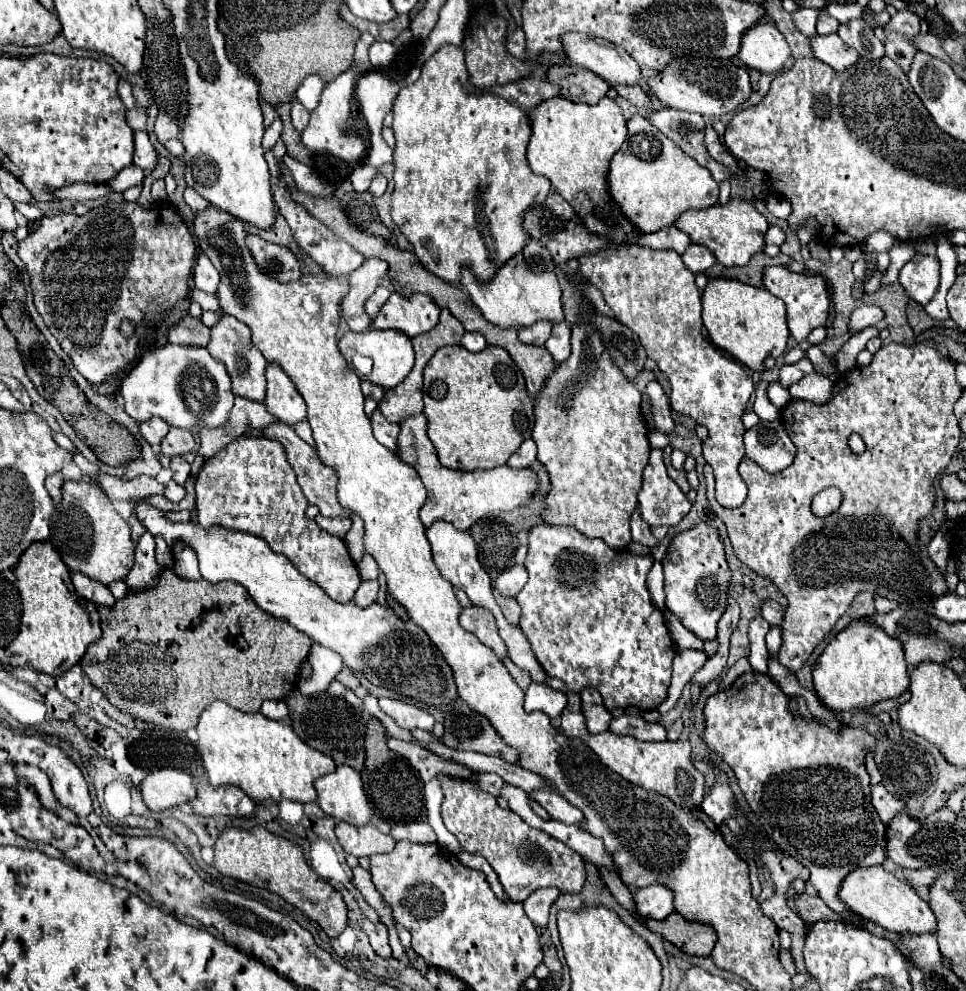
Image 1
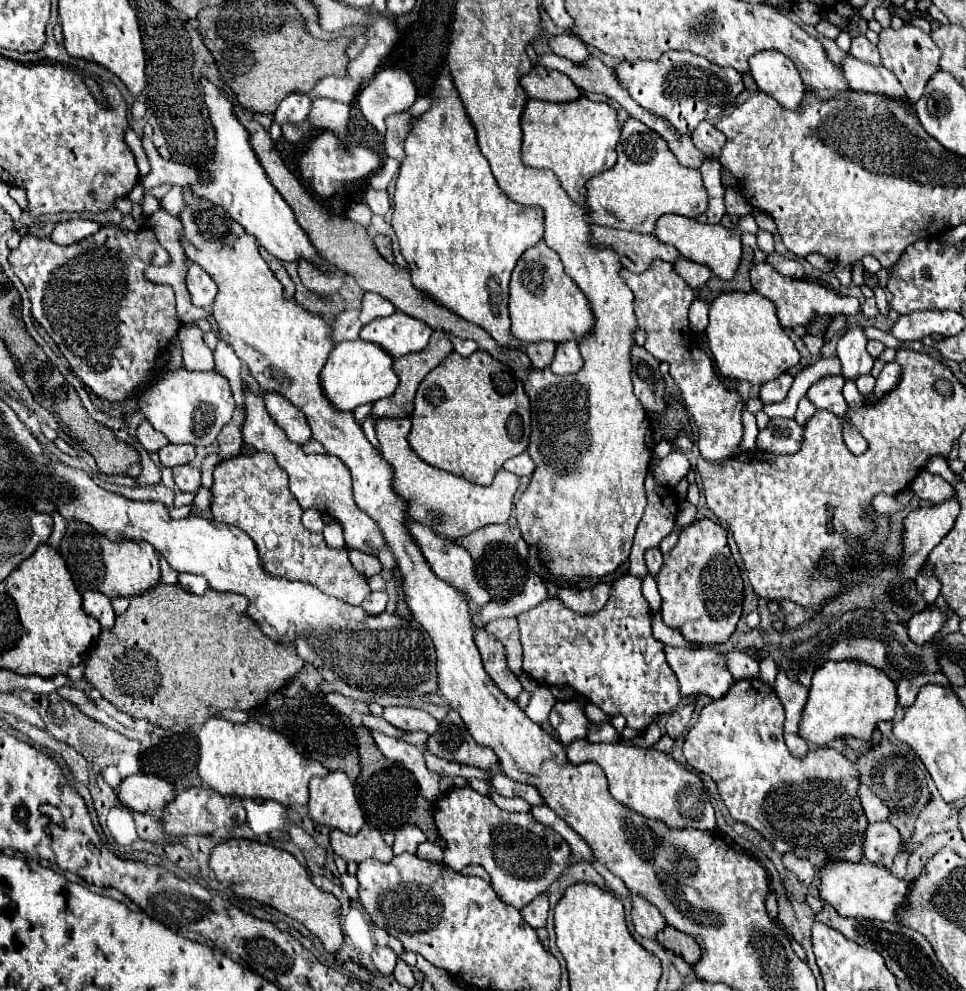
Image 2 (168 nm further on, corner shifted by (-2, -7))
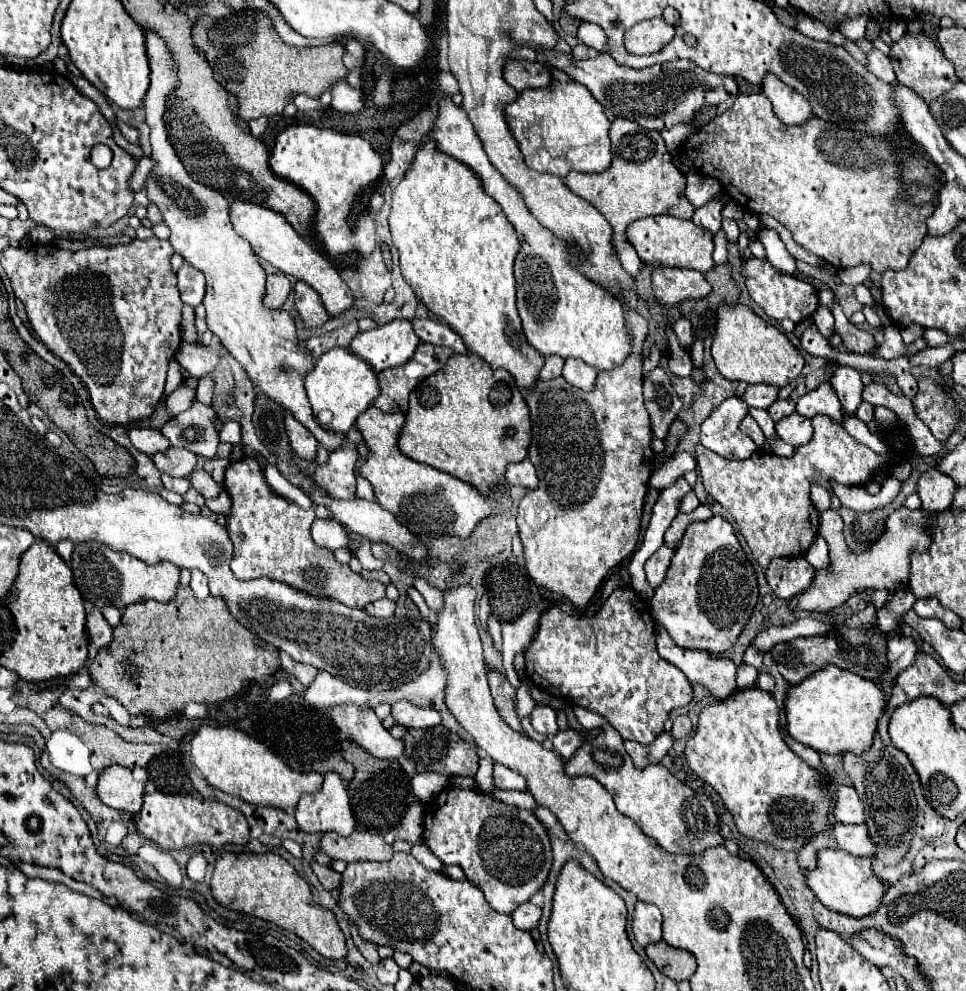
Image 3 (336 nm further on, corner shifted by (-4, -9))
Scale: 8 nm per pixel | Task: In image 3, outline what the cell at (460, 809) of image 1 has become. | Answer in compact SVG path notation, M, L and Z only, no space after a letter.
M444 787L426 805L422 839L444 865L462 867L466 881L478 885L490 907L506 915L542 889L552 865L546 827L532 811L478 795L474 789Z

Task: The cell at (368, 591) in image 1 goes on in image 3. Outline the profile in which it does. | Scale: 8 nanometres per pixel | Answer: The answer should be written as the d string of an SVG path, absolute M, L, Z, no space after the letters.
M384 597L384 599L378 599L378 601L374 601L374 603L368 603L368 605L364 607L364 611L366 611L368 615L372 615L372 617L390 617L390 615L394 613L394 603Z

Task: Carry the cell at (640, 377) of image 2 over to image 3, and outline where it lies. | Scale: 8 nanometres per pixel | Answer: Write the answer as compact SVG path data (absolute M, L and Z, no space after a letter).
M656 367L644 381L644 405L650 413L654 437L664 439L670 423L682 409L682 399L670 385L666 371L660 367Z

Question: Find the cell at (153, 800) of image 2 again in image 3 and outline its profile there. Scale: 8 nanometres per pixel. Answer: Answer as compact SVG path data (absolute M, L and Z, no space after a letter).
M114 763L100 771L96 793L104 805L136 815L142 807L144 783L134 781L130 769Z

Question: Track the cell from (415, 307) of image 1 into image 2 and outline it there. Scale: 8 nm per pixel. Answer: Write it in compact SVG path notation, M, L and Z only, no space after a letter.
M394 311L388 317L380 317L362 327L360 339L384 347L392 357L402 357L406 353L420 351L428 345L432 329L424 321L406 317L400 311Z

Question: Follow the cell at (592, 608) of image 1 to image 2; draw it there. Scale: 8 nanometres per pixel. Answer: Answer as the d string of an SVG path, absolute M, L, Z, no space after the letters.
M624 575L614 581L606 605L592 613L582 615L568 609L558 599L558 587L552 579L542 579L548 583L548 599L534 609L518 615L520 641L524 649L524 671L536 679L540 685L570 685L576 693L584 695L596 707L608 715L624 715L628 727L644 731L658 713L672 713L680 703L680 691L676 675L672 673L666 657L664 643L652 637L650 627L650 607L642 595L642 577Z

